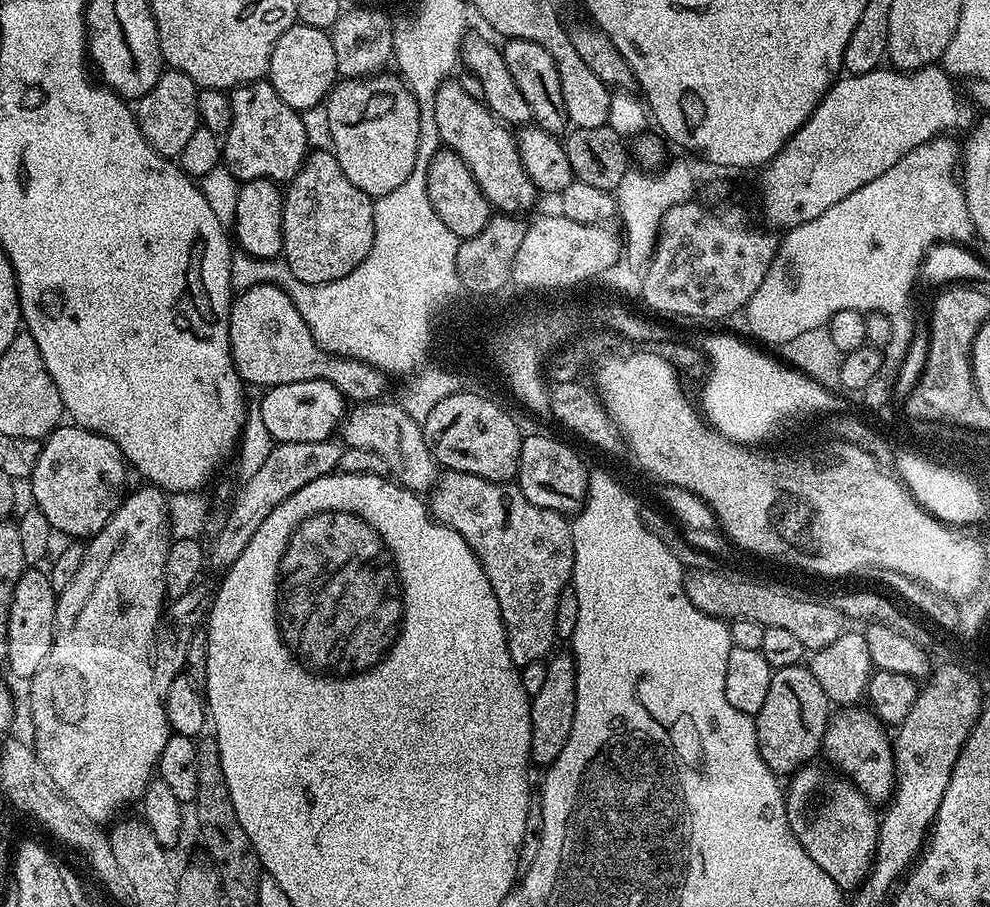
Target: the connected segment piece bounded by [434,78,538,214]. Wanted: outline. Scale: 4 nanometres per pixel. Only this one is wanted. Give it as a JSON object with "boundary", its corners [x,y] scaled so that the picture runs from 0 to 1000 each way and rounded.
{"boundary":[[[454,86],[446,95],[442,95],[438,108],[438,135],[442,135],[445,160],[454,168],[461,168],[463,174],[467,174],[471,183],[475,183],[475,192],[479,192],[479,201],[483,201],[487,214],[502,235],[530,236],[529,234],[535,233],[540,227],[543,208],[527,183],[520,149],[515,144],[514,138],[501,131],[501,127],[496,123],[488,109],[471,104],[464,87]]]}

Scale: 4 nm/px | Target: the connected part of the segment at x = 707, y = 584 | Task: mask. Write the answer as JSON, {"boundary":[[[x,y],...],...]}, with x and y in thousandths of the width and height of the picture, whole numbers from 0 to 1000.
{"boundary":[[[725,628],[700,630],[691,641],[691,649],[697,664],[701,664],[705,673],[724,679],[732,686],[754,681],[757,686],[766,686],[772,693],[790,690],[790,695],[799,695],[810,707],[813,717],[838,712],[842,703],[846,703],[855,696],[853,678],[839,668],[832,668],[827,664],[810,664],[809,660],[791,656],[789,652],[780,653],[780,649],[739,643],[731,639]]]}

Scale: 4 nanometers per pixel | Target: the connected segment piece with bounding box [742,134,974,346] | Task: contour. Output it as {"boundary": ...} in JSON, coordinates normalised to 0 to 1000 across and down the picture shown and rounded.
{"boundary":[[[958,148],[945,150],[939,157],[919,165],[919,170],[915,170],[915,174],[903,179],[903,183],[899,183],[899,187],[895,187],[895,192],[883,196],[883,201],[875,201],[875,205],[871,205],[871,209],[863,209],[863,214],[851,218],[851,223],[838,227],[838,232],[834,232],[834,236],[830,236],[818,245],[810,245],[804,251],[795,252],[787,266],[784,283],[774,302],[774,307],[770,307],[770,315],[766,315],[766,320],[762,320],[758,333],[749,342],[749,348],[756,352],[757,364],[766,374],[773,375],[776,379],[789,381],[794,377],[798,377],[806,368],[833,361],[836,353],[842,351],[842,346],[846,346],[846,342],[867,342],[874,346],[878,344],[897,344],[899,340],[897,337],[897,326],[901,331],[913,331],[920,324],[921,316],[926,316],[929,291],[941,270],[951,269],[954,266],[977,270],[979,268],[978,264],[983,264],[984,252],[978,224],[974,217],[974,209],[971,200],[968,197],[968,159],[965,159],[962,153],[963,151]]]}

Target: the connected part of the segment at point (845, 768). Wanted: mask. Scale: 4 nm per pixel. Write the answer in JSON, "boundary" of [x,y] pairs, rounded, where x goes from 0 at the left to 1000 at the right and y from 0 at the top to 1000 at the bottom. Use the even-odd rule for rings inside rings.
{"boundary":[[[857,778],[839,791],[836,795],[836,804],[832,810],[832,822],[830,834],[841,848],[847,850],[849,856],[857,857],[864,869],[867,870],[876,882],[882,888],[889,889],[898,883],[901,879],[901,871],[905,868],[905,831],[902,817],[899,815],[899,807],[888,791],[876,779]]]}

